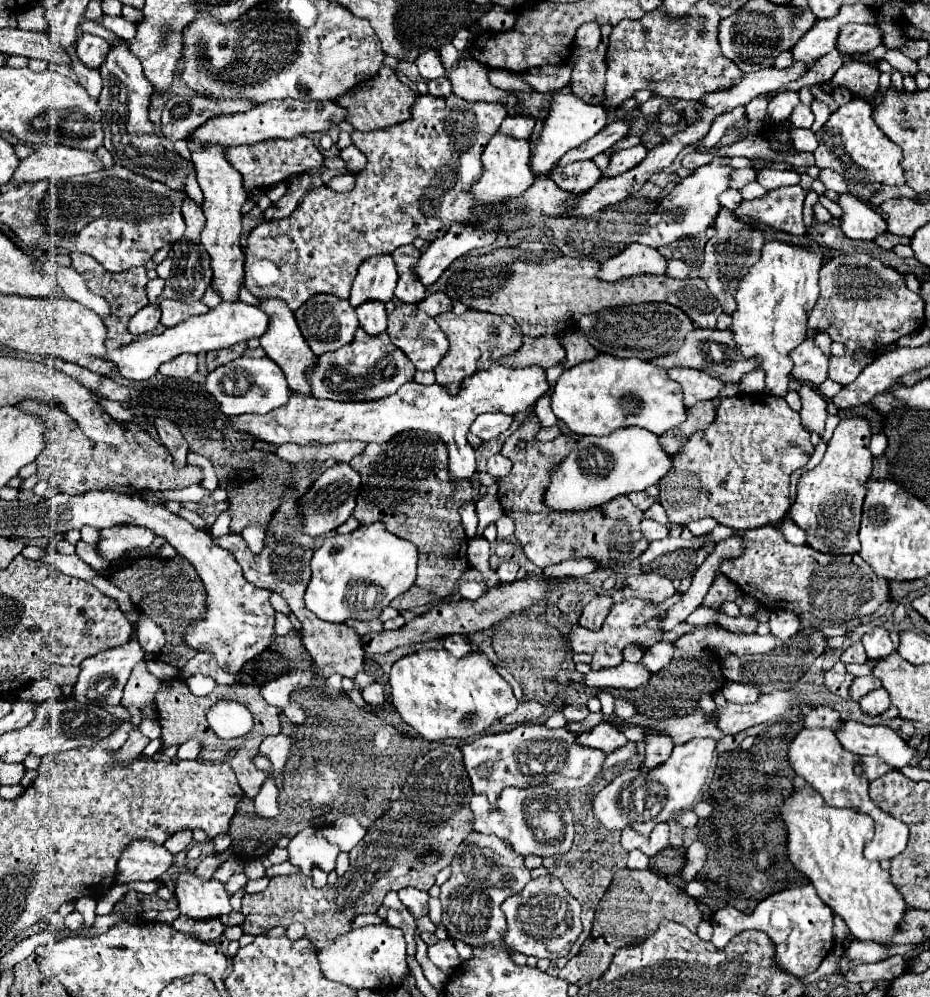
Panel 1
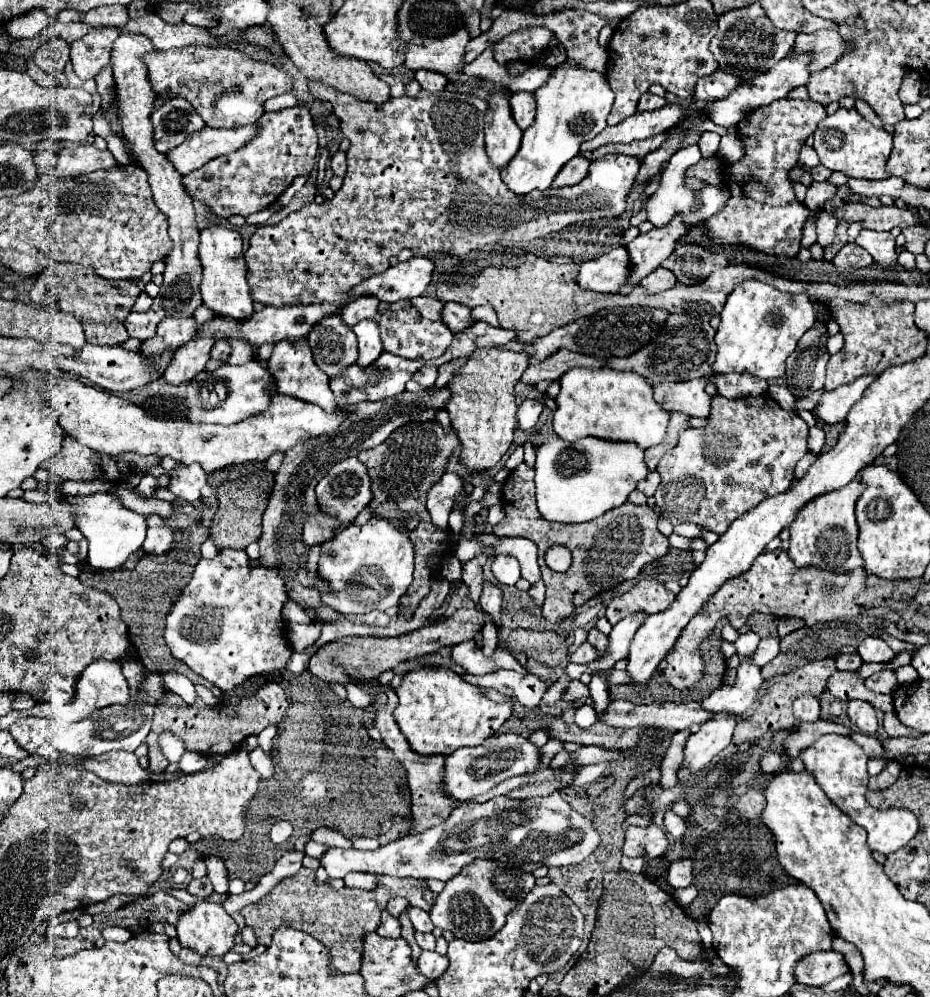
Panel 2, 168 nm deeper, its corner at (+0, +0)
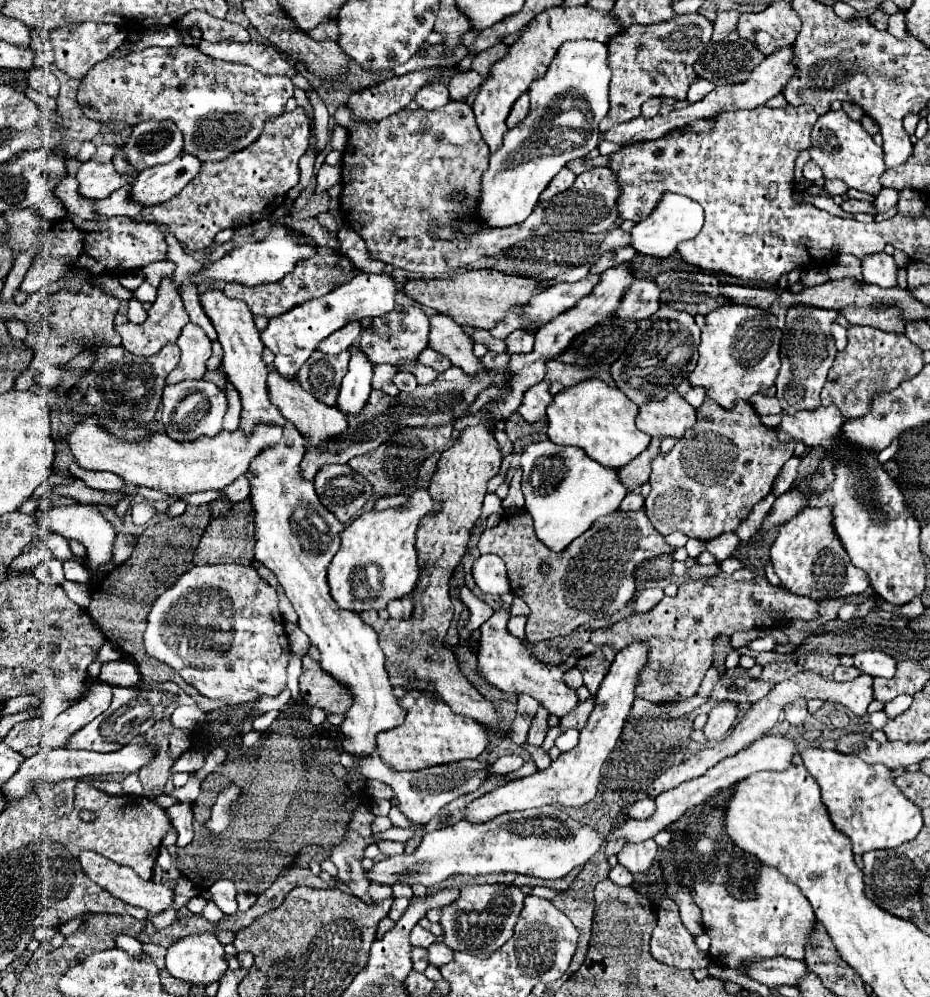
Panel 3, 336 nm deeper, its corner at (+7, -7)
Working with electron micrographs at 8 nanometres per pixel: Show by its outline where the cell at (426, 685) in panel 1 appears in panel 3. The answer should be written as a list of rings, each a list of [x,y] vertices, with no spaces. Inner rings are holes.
[[[410,691],[400,699],[400,705],[408,711],[406,721],[400,727],[376,737],[382,761],[394,771],[418,771],[434,765],[456,763],[462,759],[476,759],[488,743],[486,729],[482,729],[470,717],[456,715],[450,707],[442,705],[438,697],[430,699],[420,691]]]

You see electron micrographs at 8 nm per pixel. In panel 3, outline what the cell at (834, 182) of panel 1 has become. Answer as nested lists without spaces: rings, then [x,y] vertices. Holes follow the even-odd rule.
[[[882,189],[878,195],[876,195],[876,199],[874,199],[874,205],[876,205],[876,209],[880,211],[880,213],[886,213],[892,205],[896,205],[898,203],[898,193],[894,191],[894,189]]]

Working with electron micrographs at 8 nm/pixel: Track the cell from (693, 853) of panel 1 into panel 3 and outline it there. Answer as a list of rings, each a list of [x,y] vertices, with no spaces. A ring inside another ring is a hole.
[[[666,897],[662,901],[662,909],[658,909],[658,923],[652,931],[650,953],[656,961],[680,971],[694,971],[710,965],[710,957],[698,951],[692,935],[680,921],[678,905],[670,897]]]

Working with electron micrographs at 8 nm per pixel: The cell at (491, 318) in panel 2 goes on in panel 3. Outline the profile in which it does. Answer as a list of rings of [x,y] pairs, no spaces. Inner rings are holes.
[[[590,273],[576,283],[556,283],[554,287],[534,295],[526,305],[510,309],[510,313],[502,321],[498,321],[498,325],[490,329],[490,333],[498,339],[506,339],[516,329],[540,329],[544,323],[572,309],[582,297],[590,295],[594,285],[598,283],[598,277],[600,275]]]

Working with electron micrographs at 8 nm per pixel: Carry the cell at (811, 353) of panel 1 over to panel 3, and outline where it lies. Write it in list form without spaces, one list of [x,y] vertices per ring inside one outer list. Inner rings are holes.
[[[790,305],[786,311],[786,325],[782,329],[780,341],[780,361],[782,367],[776,377],[776,397],[784,413],[818,409],[820,391],[824,387],[826,375],[836,357],[836,345],[832,337],[832,323],[838,317],[838,311],[818,309],[812,305]]]

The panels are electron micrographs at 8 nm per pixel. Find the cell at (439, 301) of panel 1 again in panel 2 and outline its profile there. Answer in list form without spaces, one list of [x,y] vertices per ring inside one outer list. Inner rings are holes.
[[[445,302],[443,310],[441,310],[441,320],[449,326],[449,330],[453,330],[455,334],[461,332],[463,328],[473,324],[473,318],[469,314],[467,306],[461,306],[457,302]]]

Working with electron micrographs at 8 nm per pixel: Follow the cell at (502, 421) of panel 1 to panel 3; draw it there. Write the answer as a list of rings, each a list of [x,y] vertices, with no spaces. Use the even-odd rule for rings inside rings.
[[[542,381],[532,385],[526,393],[524,393],[524,401],[518,407],[518,413],[528,421],[534,423],[540,417],[546,415],[546,405],[552,403],[552,395],[550,395],[550,383]]]

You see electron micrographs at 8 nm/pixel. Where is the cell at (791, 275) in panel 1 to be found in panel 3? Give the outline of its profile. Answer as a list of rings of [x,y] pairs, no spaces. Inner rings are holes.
[[[724,305],[706,315],[706,325],[702,327],[702,341],[700,341],[700,357],[696,369],[688,375],[690,387],[704,387],[706,397],[716,401],[724,409],[732,409],[736,401],[748,401],[754,393],[766,391],[774,385],[780,365],[780,337],[782,331],[776,327],[776,317],[766,313],[758,307],[746,305]]]

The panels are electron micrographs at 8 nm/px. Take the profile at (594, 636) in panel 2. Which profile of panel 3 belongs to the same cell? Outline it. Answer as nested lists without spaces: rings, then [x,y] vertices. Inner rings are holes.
[[[596,651],[596,653],[592,653],[592,655],[582,657],[582,659],[576,663],[576,667],[580,669],[580,673],[582,673],[582,677],[584,677],[584,685],[588,687],[588,691],[590,691],[592,695],[596,695],[598,685],[602,683],[602,679],[606,677],[606,673],[608,673],[608,669],[610,669],[610,661],[608,661],[600,651]]]

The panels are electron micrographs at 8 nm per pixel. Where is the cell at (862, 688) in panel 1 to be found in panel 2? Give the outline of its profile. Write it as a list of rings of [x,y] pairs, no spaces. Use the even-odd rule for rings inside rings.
[[[881,670],[881,672],[875,672],[873,676],[869,676],[865,680],[865,686],[871,690],[871,692],[881,692],[881,694],[893,694],[893,690],[899,686],[893,670]]]

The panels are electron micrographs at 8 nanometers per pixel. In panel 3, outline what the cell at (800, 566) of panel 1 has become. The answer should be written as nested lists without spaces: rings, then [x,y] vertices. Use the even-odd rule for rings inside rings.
[[[740,569],[730,575],[718,571],[712,577],[700,577],[700,579],[684,579],[684,583],[678,587],[676,597],[664,597],[652,611],[642,613],[642,615],[632,615],[616,623],[614,627],[608,629],[598,629],[592,631],[590,643],[604,647],[612,645],[614,651],[620,651],[628,647],[634,641],[644,641],[650,651],[648,651],[648,661],[646,667],[642,669],[638,677],[638,685],[634,689],[636,697],[646,699],[650,703],[680,703],[692,695],[696,695],[708,667],[712,665],[714,659],[714,639],[720,635],[732,635],[736,631],[750,631],[754,627],[772,627],[772,625],[782,625],[782,621],[792,621],[792,619],[804,619],[804,621],[816,621],[818,619],[818,601],[810,601],[808,597],[794,597],[792,593],[786,593],[786,589],[776,589],[772,587],[766,577],[758,575],[756,571]]]

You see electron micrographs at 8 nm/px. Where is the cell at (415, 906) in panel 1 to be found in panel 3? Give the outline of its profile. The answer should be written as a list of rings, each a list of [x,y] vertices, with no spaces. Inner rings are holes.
[[[416,925],[414,929],[412,929],[412,935],[410,935],[410,943],[414,945],[414,947],[430,947],[432,943],[436,941],[436,937],[430,933],[430,931],[426,931],[426,929],[422,929],[420,925]]]

